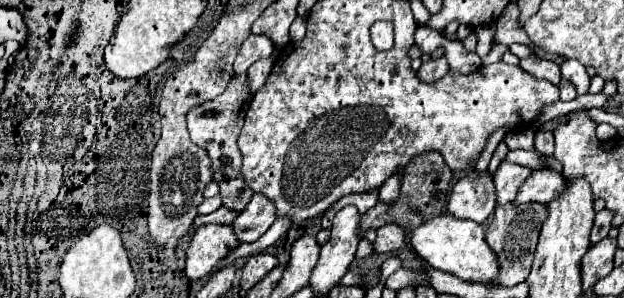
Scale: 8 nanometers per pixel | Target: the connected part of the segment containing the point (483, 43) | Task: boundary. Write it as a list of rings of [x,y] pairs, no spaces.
[[[489,24],[489,26],[477,26],[473,28],[473,32],[477,34],[477,48],[475,52],[483,58],[489,50],[491,50],[491,44],[493,44],[493,36],[495,36],[495,24]]]

